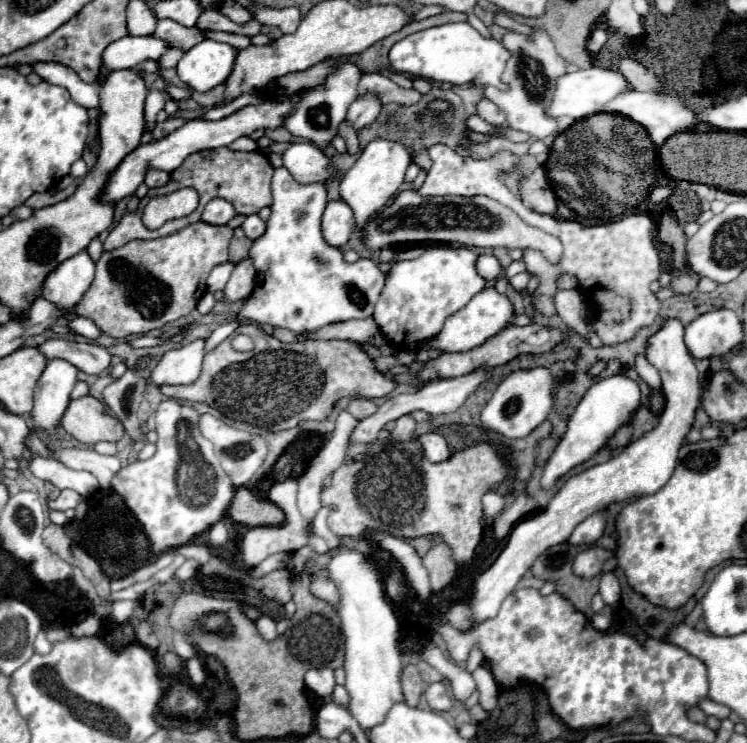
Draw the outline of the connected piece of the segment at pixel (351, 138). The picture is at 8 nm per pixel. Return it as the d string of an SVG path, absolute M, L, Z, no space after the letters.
M347 120L339 124L337 134L345 138L345 142L347 142L347 150L349 150L351 154L357 154L357 152L359 152L359 150L357 150L357 136L355 136L355 130L351 124L347 124Z

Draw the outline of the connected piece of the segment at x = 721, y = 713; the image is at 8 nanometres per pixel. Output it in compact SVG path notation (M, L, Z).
M701 700L699 702L699 708L705 712L705 714L709 714L709 716L715 716L715 718L719 718L719 720L723 720L723 718L727 718L729 716L729 708L727 706L723 706L723 704L717 704L717 702L713 702L713 700Z

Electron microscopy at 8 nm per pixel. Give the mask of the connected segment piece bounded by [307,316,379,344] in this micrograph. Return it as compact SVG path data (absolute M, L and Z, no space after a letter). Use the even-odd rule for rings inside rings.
M369 316L369 318L359 318L359 320L327 324L325 328L319 328L307 336L319 338L319 340L351 340L351 342L363 344L363 342L369 342L377 330L379 330L377 322L373 320L373 316Z

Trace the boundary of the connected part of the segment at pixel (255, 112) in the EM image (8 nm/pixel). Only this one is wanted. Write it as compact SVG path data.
M299 94L295 96L285 96L281 100L269 100L265 104L259 104L259 106L245 106L241 110L237 110L235 114L223 118L223 120L217 120L217 122L209 122L209 120L201 120L201 118L195 118L193 122L187 122L185 126L181 126L179 130L175 130L173 134L161 138L161 140L155 140L155 142L149 142L149 144L143 144L139 148L135 148L131 154L127 154L123 158L123 162L109 174L109 180L105 182L105 188L103 188L103 194L101 194L101 202L107 202L107 204L115 204L119 202L121 198L125 196L131 196L137 186L143 182L145 178L145 172L149 166L153 168L159 168L159 170L165 170L165 172L173 172L175 168L181 166L181 162L193 154L193 152L199 152L199 150L209 150L209 148L219 148L219 146L227 146L231 144L233 140L237 140L239 136L251 136L255 130L271 130L271 128L277 128L283 124L283 118L291 114L295 102L297 102Z

